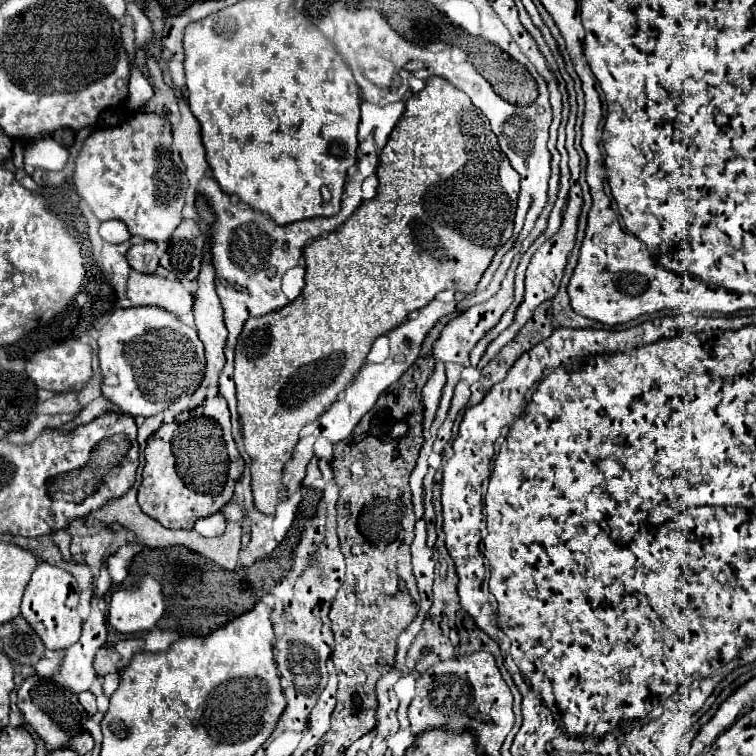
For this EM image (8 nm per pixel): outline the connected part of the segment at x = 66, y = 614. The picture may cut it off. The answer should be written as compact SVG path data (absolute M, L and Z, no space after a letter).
M38 562L38 566L34 568L32 578L26 586L26 592L24 592L22 616L42 638L46 648L66 650L78 640L80 626L82 626L82 618L78 616L78 610L76 610L78 598L80 598L80 588L76 584L76 578L70 572L66 572L58 566Z

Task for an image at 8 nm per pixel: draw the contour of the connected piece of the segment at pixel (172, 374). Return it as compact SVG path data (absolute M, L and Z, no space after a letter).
M134 306L126 310L114 310L110 320L100 328L98 338L98 358L102 372L102 394L120 410L130 416L156 416L164 412L174 400L182 394L194 394L204 378L204 348L198 338L198 332L184 322L180 322L174 314L158 308L158 306Z

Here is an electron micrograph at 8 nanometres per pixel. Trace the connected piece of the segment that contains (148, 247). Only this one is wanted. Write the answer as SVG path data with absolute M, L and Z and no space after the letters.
M142 242L136 246L130 246L128 250L128 264L142 272L142 274L152 274L158 268L158 254L156 254L156 244L154 242Z

